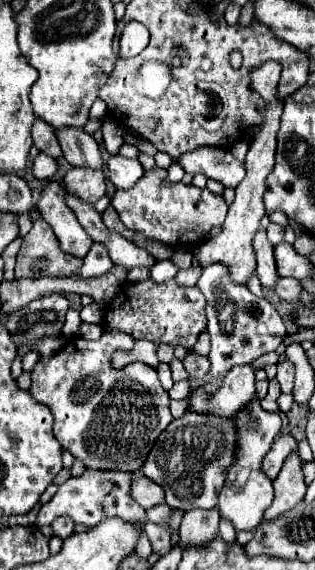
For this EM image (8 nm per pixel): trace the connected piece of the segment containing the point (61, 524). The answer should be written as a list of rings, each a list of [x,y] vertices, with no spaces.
[[[56,518],[54,522],[52,522],[52,530],[54,530],[54,536],[58,536],[58,538],[68,538],[70,534],[72,534],[72,530],[74,530],[74,522],[72,520],[68,520],[68,518]]]

